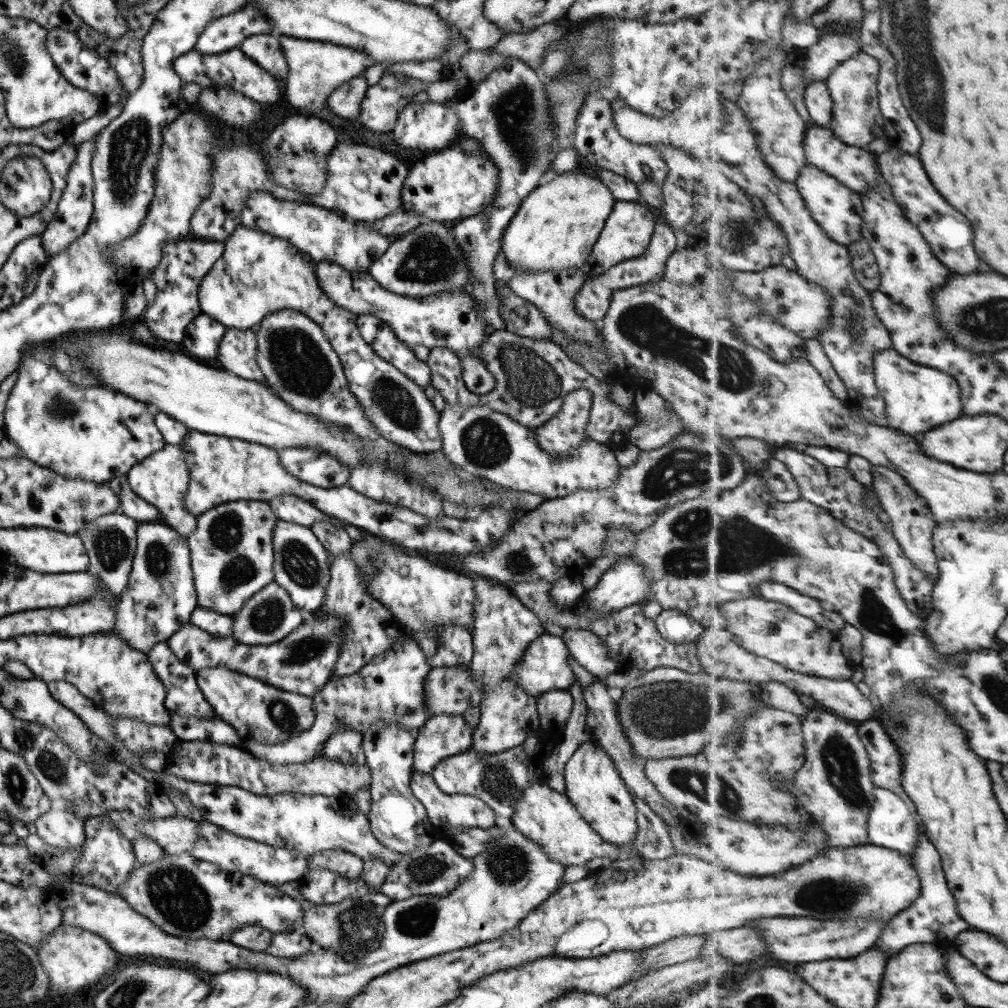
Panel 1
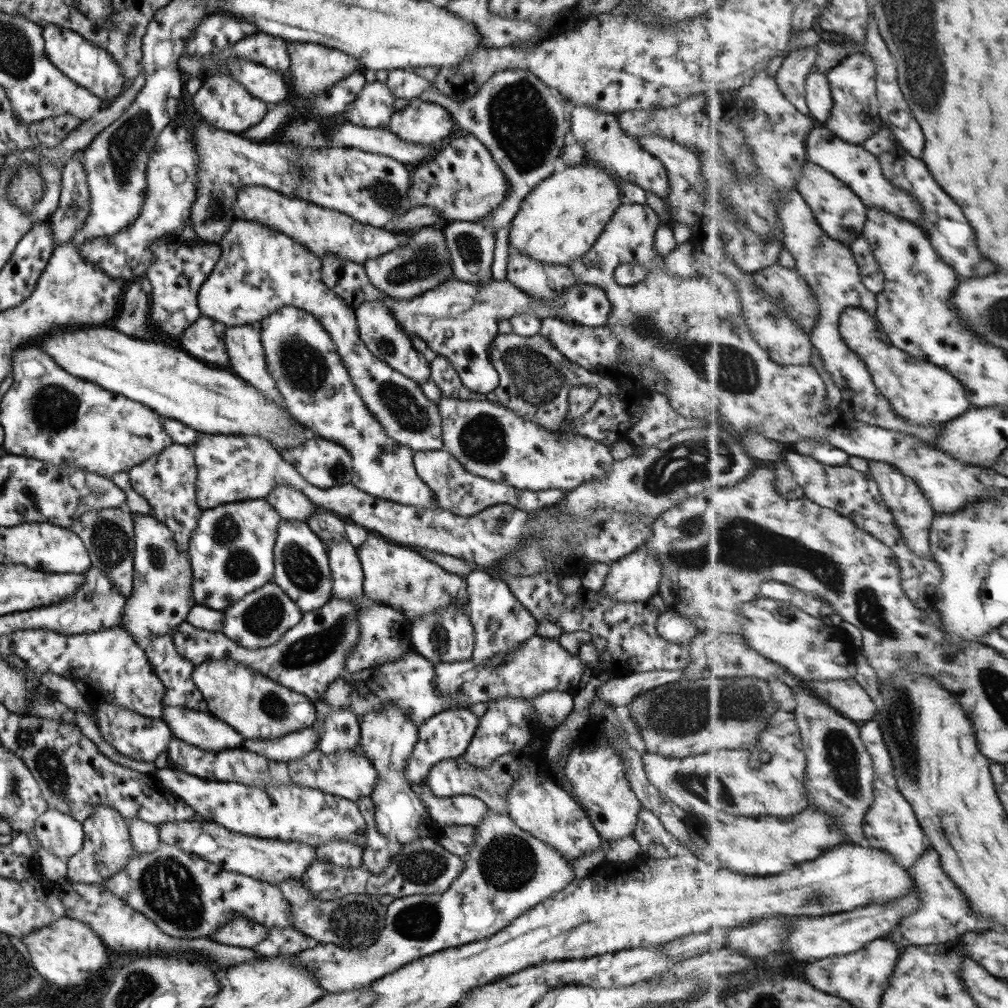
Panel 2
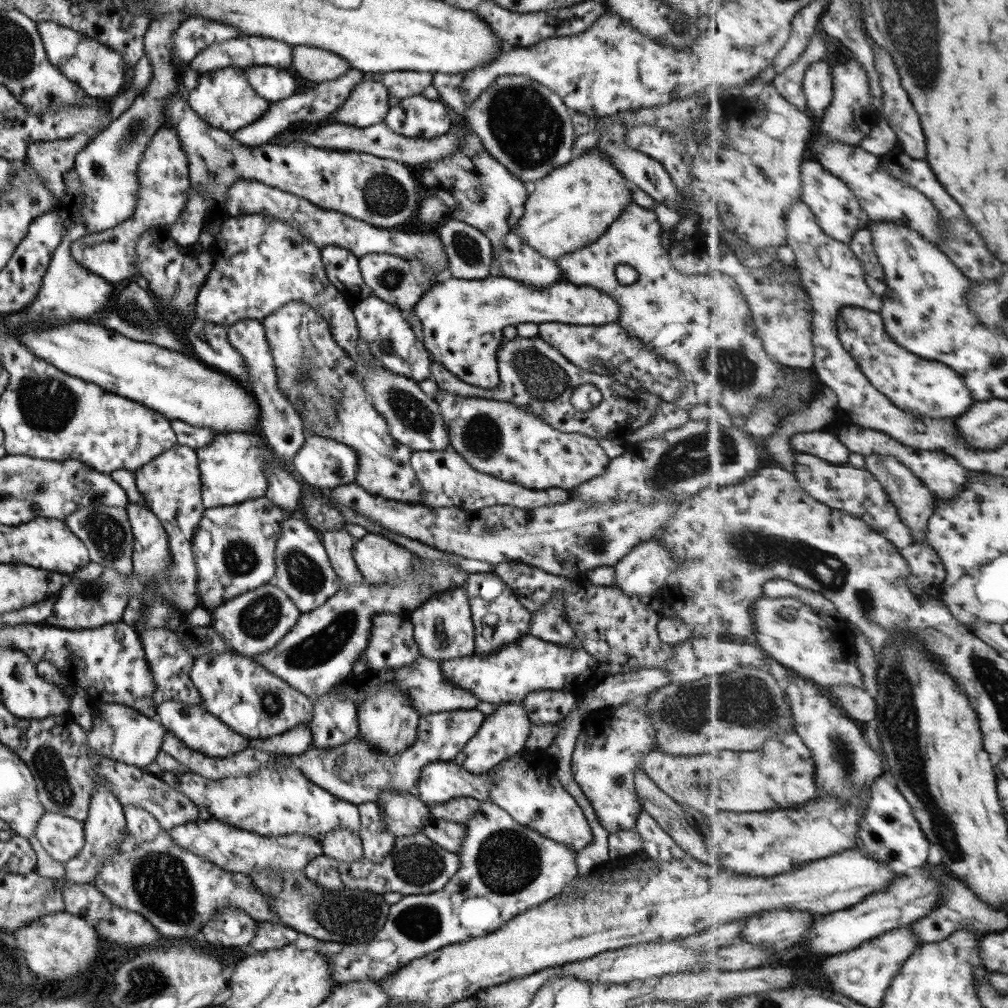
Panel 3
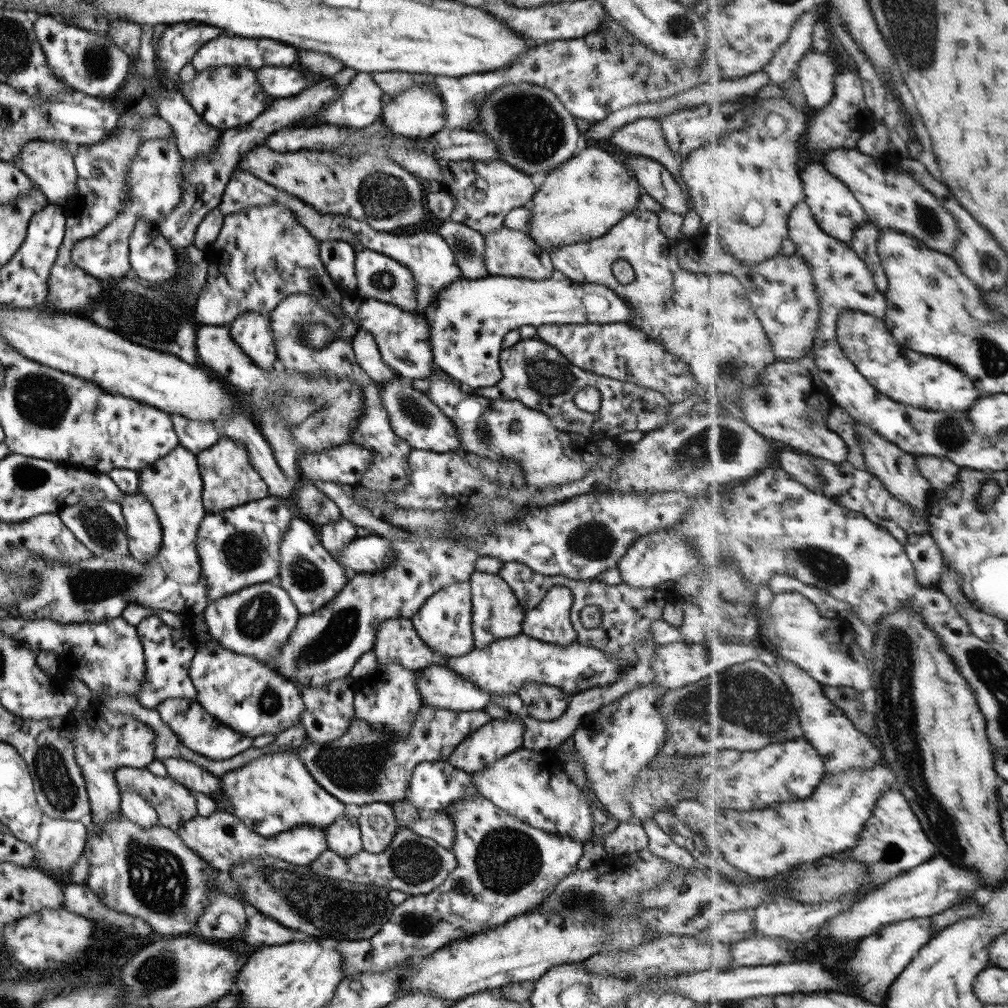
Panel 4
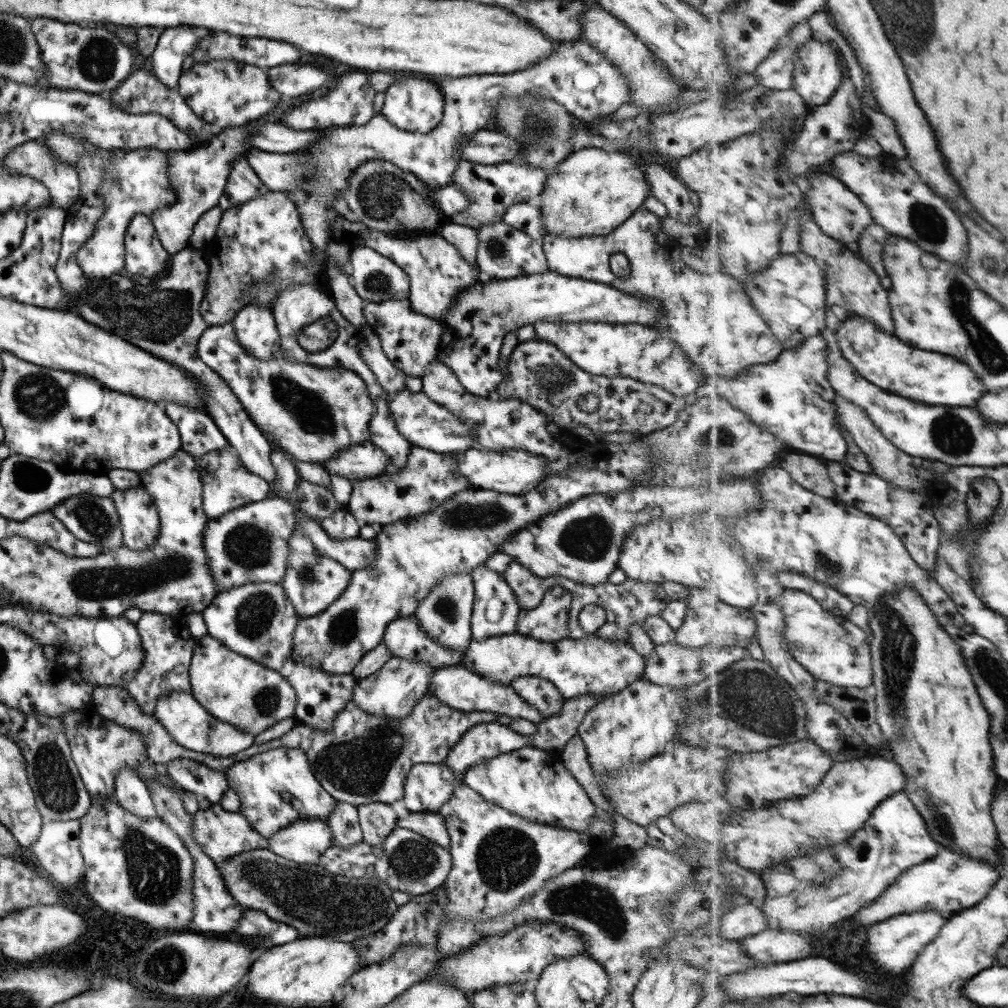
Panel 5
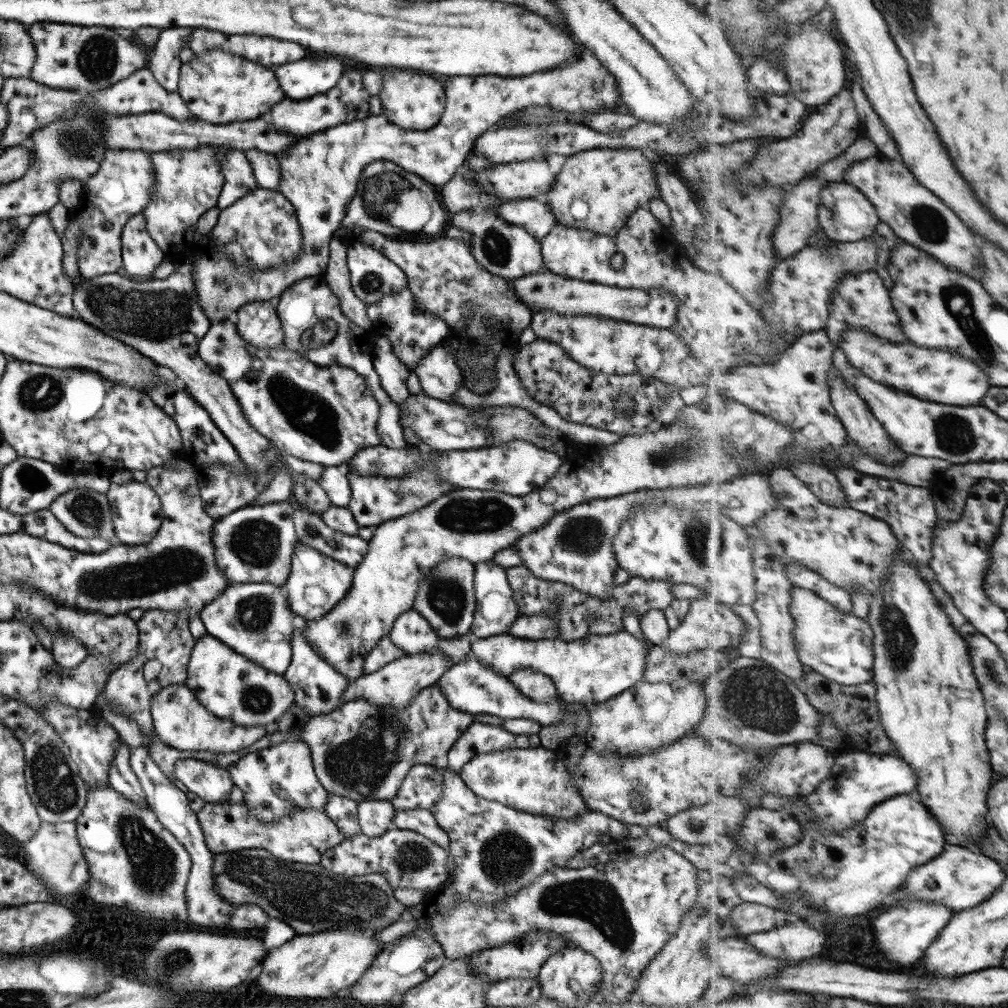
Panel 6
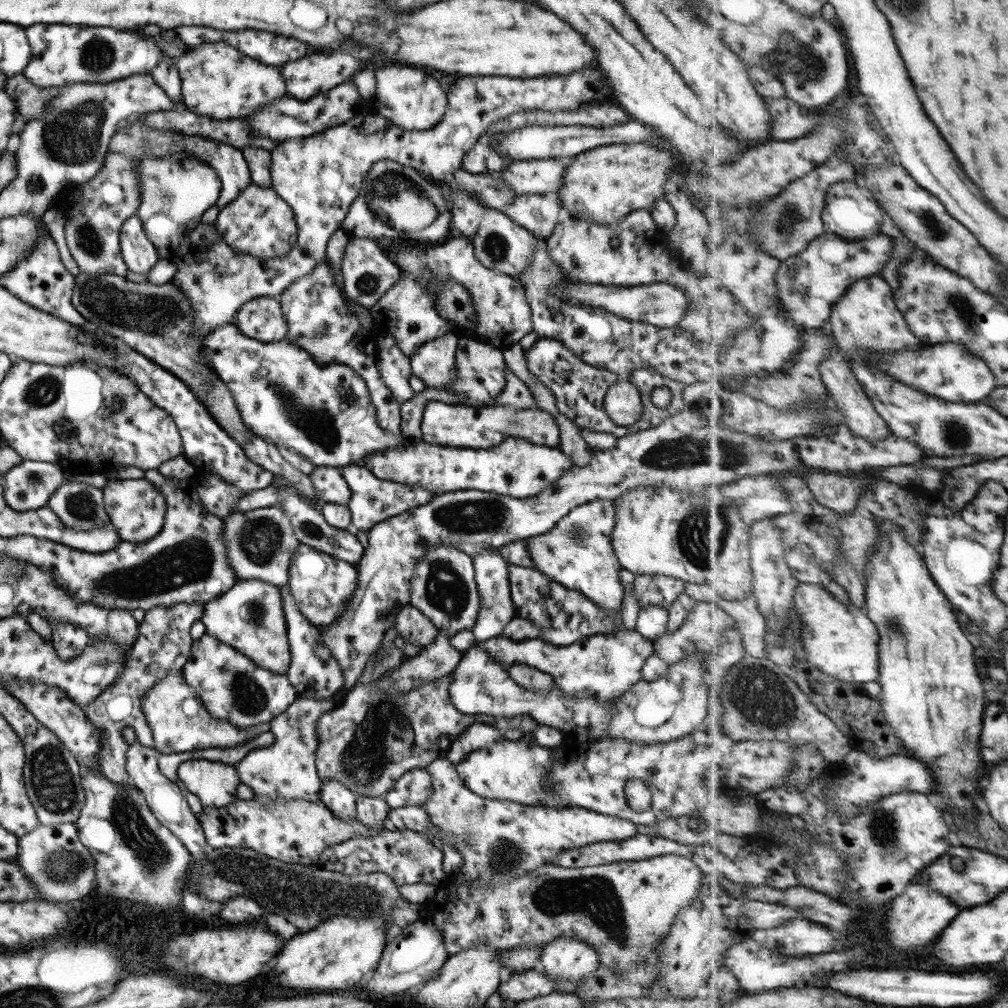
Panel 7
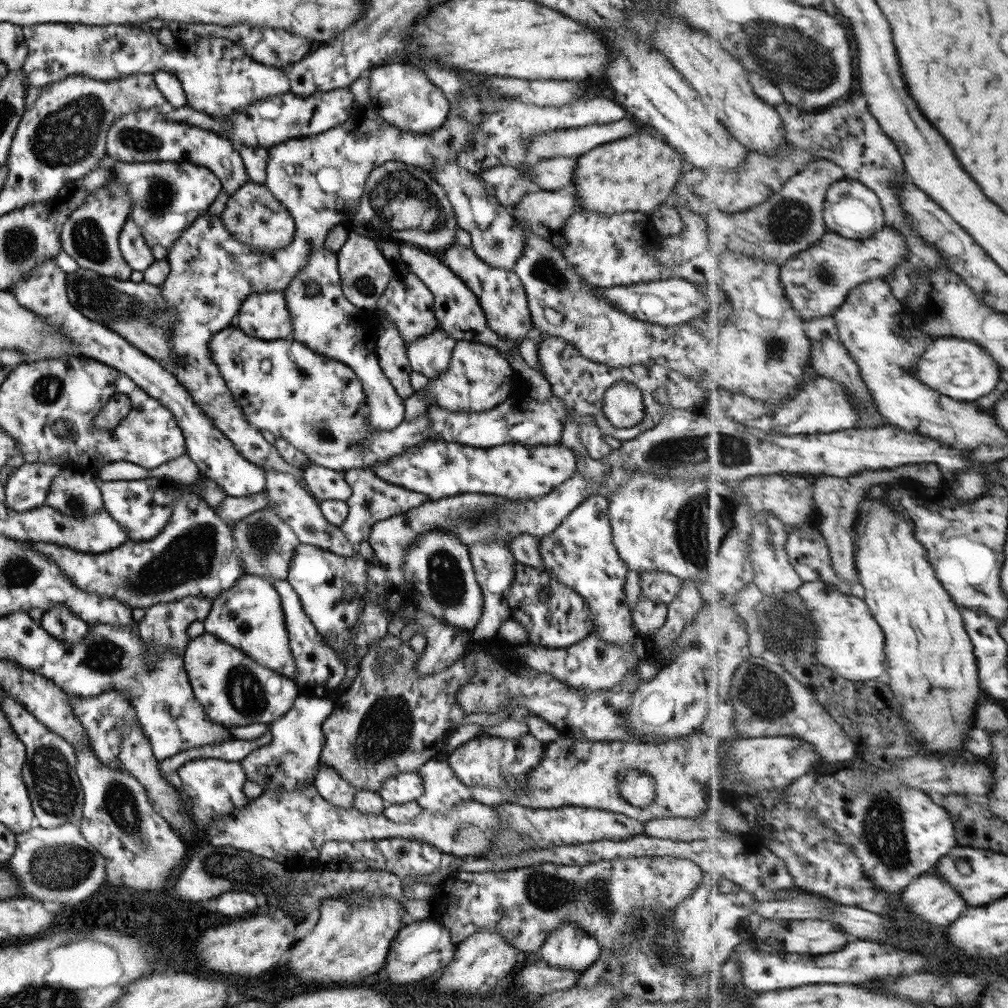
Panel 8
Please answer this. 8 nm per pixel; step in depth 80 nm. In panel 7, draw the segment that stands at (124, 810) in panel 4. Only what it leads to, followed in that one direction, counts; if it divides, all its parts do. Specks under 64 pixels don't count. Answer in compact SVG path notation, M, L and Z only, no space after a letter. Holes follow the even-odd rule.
M190 602L175 606L155 606L144 612L143 619L138 623L138 633L132 647L127 652L127 660L123 672L97 698L87 706L83 706L86 719L100 730L102 748L98 752L99 772L111 782L132 786L132 780L125 770L125 751L128 744L120 735L121 727L131 727L136 736L136 742L143 746L153 746L151 729L141 710L141 698L158 680L167 673L182 673L192 639L189 637L189 627L195 620L200 620L203 612L202 604Z

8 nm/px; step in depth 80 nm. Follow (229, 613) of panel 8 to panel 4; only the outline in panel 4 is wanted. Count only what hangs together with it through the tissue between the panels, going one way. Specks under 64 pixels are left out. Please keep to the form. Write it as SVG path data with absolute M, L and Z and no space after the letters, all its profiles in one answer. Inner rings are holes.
M275 582L241 588L217 600L209 600L200 614L208 633L225 650L251 656L273 669L272 660L287 642L300 614L288 594Z

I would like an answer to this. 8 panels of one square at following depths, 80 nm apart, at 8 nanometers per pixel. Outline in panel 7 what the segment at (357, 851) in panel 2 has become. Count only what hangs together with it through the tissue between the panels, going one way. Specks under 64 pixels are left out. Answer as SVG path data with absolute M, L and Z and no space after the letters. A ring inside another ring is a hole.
M328 778L321 780L320 801L327 810L331 811L331 814L334 814L343 822L356 820L356 797L355 794L336 780L328 780Z

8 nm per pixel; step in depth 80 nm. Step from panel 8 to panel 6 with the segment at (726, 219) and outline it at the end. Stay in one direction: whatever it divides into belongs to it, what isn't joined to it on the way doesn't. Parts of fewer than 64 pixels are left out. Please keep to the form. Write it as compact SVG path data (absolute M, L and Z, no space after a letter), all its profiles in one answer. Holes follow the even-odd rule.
M863 137L859 138L841 156L834 158L831 162L817 169L816 172L813 172L815 175L802 179L799 184L790 186L789 192L785 195L786 199L783 206L780 206L780 223L774 232L774 247L779 258L784 259L801 252L808 246L810 236L822 230L818 214L821 192L823 192L824 186L827 186L829 182L844 182L847 169L851 164L878 155L879 151L875 142Z

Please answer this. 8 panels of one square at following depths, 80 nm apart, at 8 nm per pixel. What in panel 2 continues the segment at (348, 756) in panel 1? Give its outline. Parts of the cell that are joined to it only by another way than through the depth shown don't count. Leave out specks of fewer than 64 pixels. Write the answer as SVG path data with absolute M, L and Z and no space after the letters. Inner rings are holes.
M338 708L324 716L323 720L313 722L318 730L316 749L323 754L345 752L359 747L360 728L358 718L349 708Z

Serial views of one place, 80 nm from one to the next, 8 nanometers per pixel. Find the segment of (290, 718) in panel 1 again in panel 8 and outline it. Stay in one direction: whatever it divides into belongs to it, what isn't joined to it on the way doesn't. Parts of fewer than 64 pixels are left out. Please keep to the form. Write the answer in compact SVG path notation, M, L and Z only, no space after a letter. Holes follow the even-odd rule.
M203 632L188 639L182 661L197 704L211 722L223 727L247 726L253 722L268 725L285 714L299 696L291 679L265 669L241 650L212 634Z

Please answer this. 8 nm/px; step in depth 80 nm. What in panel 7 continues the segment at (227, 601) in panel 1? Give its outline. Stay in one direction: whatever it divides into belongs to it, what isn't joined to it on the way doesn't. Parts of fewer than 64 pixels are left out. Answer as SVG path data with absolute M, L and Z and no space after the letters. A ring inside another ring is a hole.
M279 504L233 512L222 520L226 559L237 580L257 579L273 586L284 586L288 579L290 558L300 543L293 535L291 523Z

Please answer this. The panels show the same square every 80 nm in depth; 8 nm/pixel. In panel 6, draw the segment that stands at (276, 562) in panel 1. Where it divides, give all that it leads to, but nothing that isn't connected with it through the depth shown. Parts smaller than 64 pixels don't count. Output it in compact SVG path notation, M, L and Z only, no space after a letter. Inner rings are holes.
M297 541L290 558L290 571L281 586L290 611L302 616L306 621L323 616L345 596L351 586L353 571L353 568L319 554L313 547Z

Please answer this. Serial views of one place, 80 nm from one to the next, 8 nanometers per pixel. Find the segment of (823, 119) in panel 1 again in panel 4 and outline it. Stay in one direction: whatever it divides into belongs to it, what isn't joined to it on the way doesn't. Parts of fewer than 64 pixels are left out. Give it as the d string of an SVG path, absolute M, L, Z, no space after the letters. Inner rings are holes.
M811 50L796 71L806 105L816 110L825 108L836 93L837 66L826 53Z

